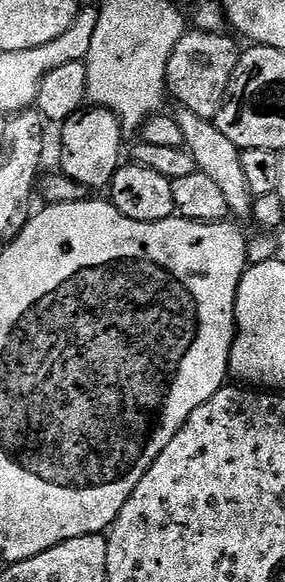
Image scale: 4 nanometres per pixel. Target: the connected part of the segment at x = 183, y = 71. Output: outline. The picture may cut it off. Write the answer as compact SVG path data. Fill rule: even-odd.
M186 31L185 36L179 38L175 50L171 50L171 58L167 62L165 86L168 95L172 99L174 96L180 107L191 110L191 114L199 114L199 118L210 122L216 121L225 101L231 74L235 74L235 66L241 57L242 49L237 48L236 42L225 32Z

